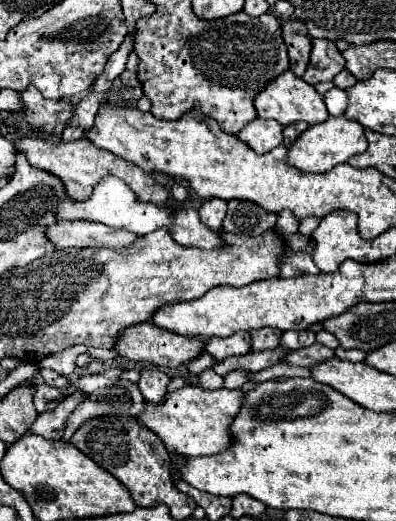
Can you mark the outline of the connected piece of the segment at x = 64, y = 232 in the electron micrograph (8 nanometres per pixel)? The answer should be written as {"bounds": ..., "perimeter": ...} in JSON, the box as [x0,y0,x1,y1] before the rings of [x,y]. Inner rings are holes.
{"bounds":[45,222,139,248],"perimeter":[[[55,222],[45,228],[45,236],[53,240],[55,248],[87,248],[87,246],[109,246],[109,248],[123,248],[133,244],[139,236],[133,236],[133,232],[117,232],[113,228],[105,228],[101,224],[89,224],[89,222]]]}

